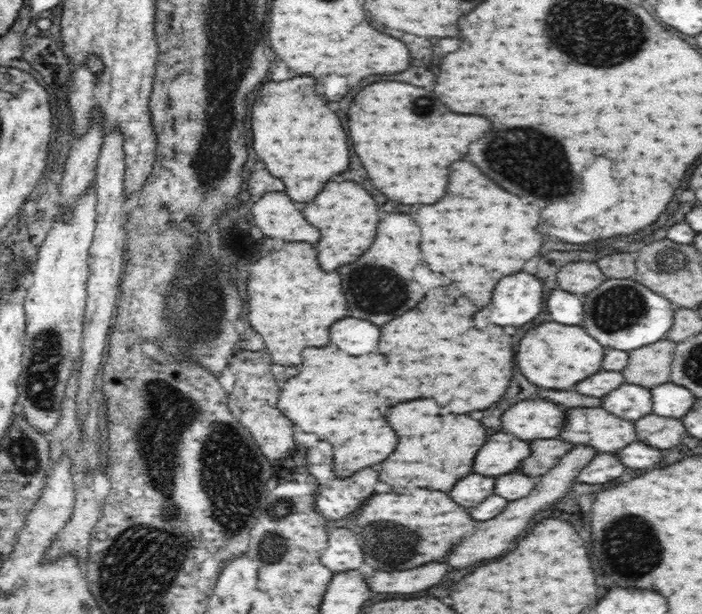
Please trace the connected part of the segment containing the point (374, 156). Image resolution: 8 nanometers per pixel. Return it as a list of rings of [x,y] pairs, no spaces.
[[[374,82],[362,88],[348,108],[348,134],[362,166],[368,170],[374,186],[390,200],[400,204],[436,204],[446,192],[446,168],[466,156],[468,144],[490,128],[490,122],[474,114],[456,114],[440,104],[432,92],[406,82]]]

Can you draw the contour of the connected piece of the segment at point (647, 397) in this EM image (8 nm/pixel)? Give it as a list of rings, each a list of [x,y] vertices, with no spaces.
[[[624,383],[602,398],[602,408],[626,420],[635,421],[652,414],[652,399],[649,389]]]

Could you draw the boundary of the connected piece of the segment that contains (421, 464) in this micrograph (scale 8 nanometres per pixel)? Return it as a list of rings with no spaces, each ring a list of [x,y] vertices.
[[[410,400],[386,412],[388,424],[398,434],[398,448],[380,466],[380,482],[400,480],[400,492],[414,494],[422,488],[448,492],[460,478],[472,472],[474,456],[486,442],[486,430],[478,420],[438,412],[434,400]]]

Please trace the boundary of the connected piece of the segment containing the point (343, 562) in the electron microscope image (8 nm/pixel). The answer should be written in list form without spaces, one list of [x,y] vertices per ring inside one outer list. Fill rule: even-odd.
[[[346,528],[330,530],[328,548],[324,550],[320,560],[332,572],[356,570],[364,564],[364,556],[362,556],[362,550],[356,542],[356,536]]]

